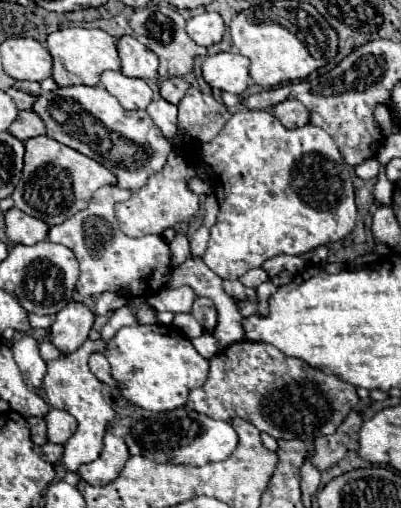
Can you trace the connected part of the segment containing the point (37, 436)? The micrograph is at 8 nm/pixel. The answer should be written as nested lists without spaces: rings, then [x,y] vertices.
[[[28,418],[30,424],[30,434],[32,434],[32,442],[38,446],[44,446],[46,440],[46,422],[44,418]]]

